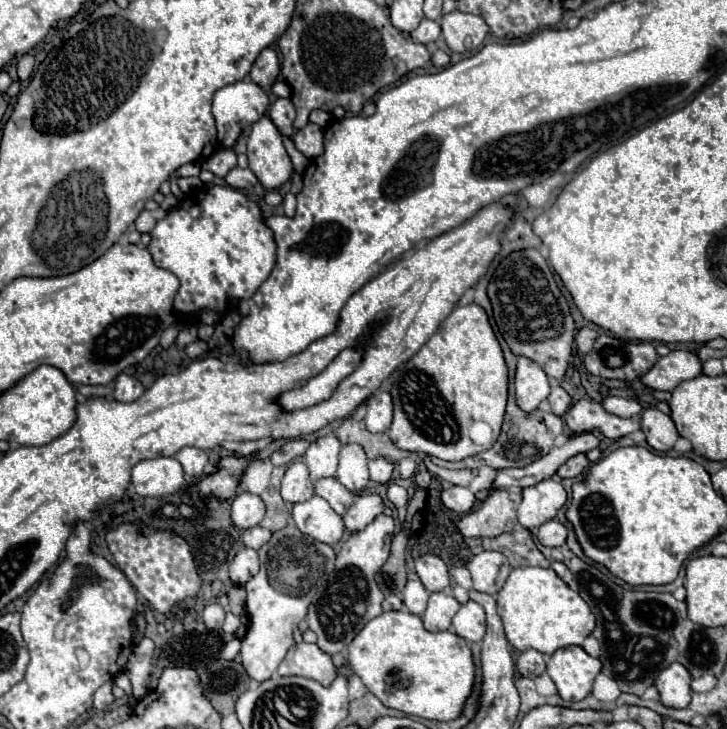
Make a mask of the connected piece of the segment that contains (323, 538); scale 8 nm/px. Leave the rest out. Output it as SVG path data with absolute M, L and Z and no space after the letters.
M313 495L311 499L307 499L303 503L295 503L293 519L301 533L305 533L321 543L327 543L327 545L339 543L343 537L343 531L345 531L343 519L319 495Z

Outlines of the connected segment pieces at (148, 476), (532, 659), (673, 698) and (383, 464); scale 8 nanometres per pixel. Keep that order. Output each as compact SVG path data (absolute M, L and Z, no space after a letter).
M175 457L139 461L133 467L135 491L143 497L165 497L185 487L183 467Z
M527 649L523 651L519 657L517 657L517 671L523 675L523 677L539 677L541 673L545 673L545 659L539 651L535 649Z
M671 663L655 679L655 687L661 693L661 701L667 707L687 707L691 701L691 673L681 663Z
M373 459L369 461L369 473L375 483L389 483L393 473L393 463L387 459Z

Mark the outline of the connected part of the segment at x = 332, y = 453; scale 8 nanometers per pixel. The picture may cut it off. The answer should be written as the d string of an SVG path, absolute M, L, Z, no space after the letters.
M335 435L319 437L309 445L307 453L303 455L303 461L309 467L311 481L319 481L323 477L335 477L339 449L341 441Z

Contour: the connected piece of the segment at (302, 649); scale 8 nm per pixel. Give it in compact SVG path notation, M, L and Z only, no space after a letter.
M303 641L287 651L279 665L279 675L301 675L329 685L335 679L337 669L331 661L331 655L323 653L315 643Z

